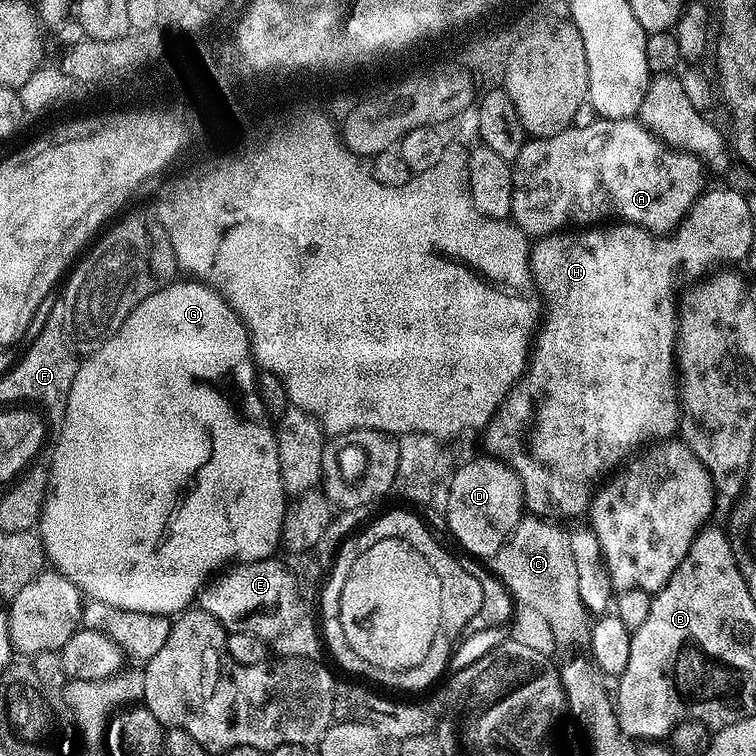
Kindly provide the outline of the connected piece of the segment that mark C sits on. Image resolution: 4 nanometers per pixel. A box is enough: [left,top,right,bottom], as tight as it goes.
[490,514,586,642]

